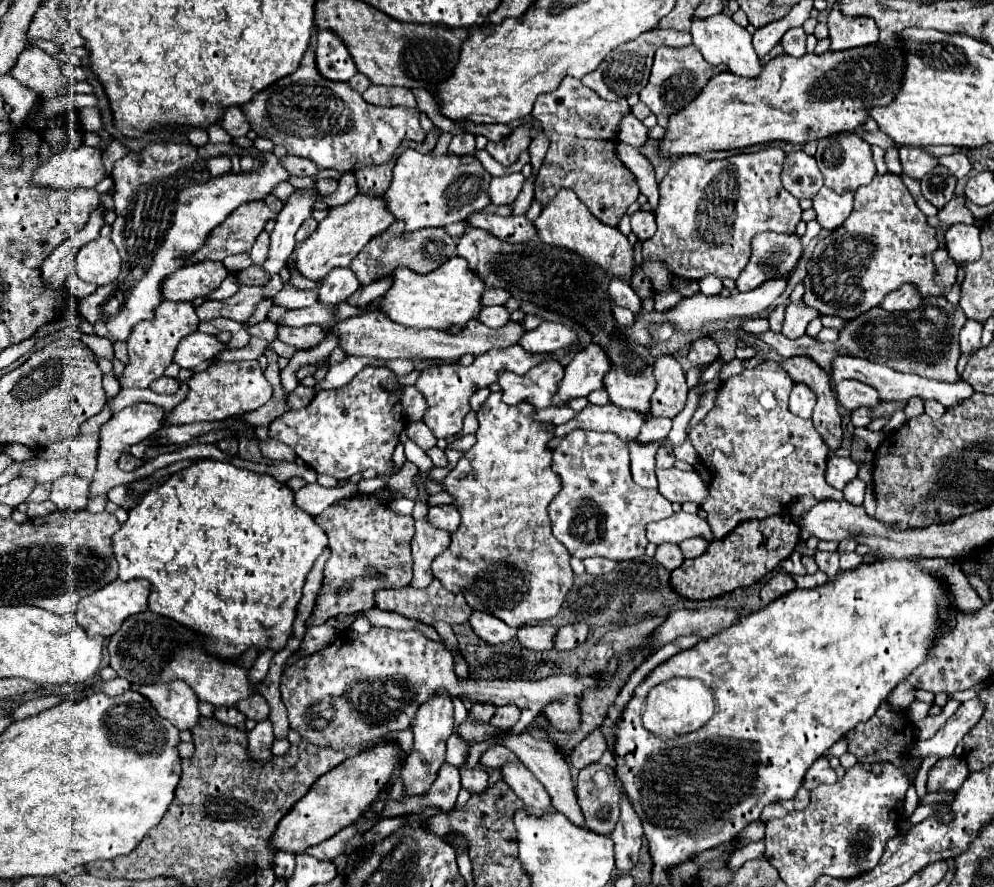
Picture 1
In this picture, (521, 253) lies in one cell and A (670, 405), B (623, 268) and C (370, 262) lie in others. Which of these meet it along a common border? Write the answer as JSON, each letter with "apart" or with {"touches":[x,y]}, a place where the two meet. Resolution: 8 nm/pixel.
{"A":{"touches":[654,386]},"B":{"touches":[577,254]},"C":{"touches":[456,248]}}

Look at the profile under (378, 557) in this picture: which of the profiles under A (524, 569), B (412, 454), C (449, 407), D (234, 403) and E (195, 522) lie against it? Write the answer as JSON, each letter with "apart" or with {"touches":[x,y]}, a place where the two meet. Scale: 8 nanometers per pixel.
{"A":"apart","B":"apart","C":"apart","D":"apart","E":{"touches":[323,530]}}

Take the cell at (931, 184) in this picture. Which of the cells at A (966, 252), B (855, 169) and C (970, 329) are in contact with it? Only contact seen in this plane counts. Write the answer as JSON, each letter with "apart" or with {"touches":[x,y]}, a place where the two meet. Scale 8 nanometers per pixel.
{"A":"apart","B":"apart","C":"apart"}

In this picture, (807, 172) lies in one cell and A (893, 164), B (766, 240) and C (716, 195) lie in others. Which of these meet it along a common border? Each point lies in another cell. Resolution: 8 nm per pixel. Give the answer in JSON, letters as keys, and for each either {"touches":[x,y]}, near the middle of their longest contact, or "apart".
{"A":"apart","B":"apart","C":{"touches":[781,181]}}

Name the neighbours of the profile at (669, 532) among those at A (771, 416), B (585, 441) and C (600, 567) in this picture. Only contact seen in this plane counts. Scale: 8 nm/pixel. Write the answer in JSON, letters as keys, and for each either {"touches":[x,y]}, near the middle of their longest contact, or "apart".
{"A":{"touches":[710,528]},"B":{"touches":[652,522]},"C":"apart"}

